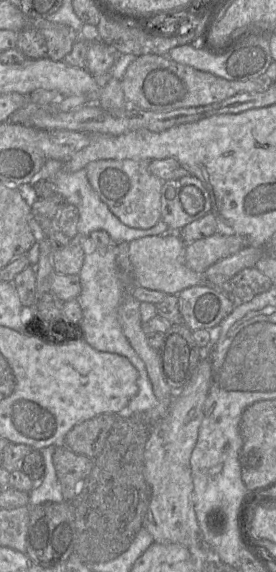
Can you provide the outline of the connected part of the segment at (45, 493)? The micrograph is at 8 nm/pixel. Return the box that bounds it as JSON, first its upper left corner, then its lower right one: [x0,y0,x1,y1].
[29,445,64,507]

